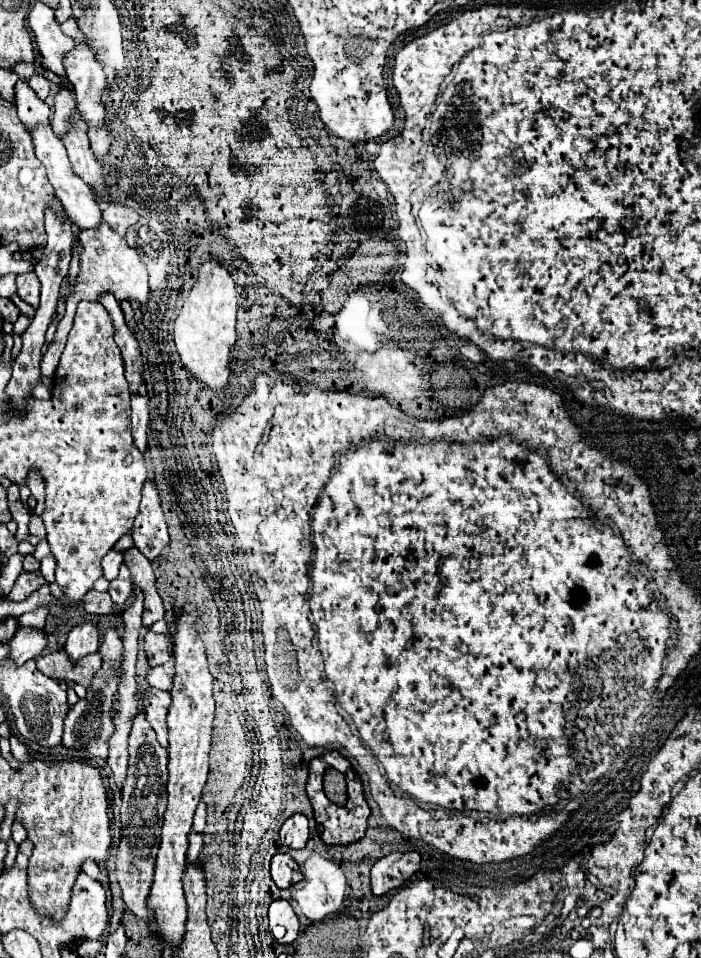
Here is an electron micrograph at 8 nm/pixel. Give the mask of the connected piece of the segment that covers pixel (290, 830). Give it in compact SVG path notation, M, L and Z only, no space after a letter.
M300 813L284 821L280 829L280 843L290 849L302 849L308 841L308 819Z

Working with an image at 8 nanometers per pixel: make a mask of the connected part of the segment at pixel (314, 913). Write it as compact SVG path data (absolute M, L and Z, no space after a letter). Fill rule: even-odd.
M314 853L300 869L304 881L294 891L294 901L300 905L306 919L312 923L336 915L346 893L346 877L342 869Z

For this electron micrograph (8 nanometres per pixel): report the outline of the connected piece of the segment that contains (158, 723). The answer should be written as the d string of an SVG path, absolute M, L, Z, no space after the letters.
M146 687L140 691L144 697L144 713L146 719L150 723L150 727L156 731L158 743L162 747L168 745L168 729L166 729L166 713L170 707L170 693L168 691L160 691L154 687Z

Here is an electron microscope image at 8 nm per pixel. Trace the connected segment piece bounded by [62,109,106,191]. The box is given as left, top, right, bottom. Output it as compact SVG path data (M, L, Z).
M74 109L74 125L70 133L62 137L62 141L64 141L64 147L68 149L68 157L74 167L74 173L82 177L94 191L106 191L104 179L102 179L102 165L96 161L96 157L90 151L86 129L88 127L82 121L78 109Z

